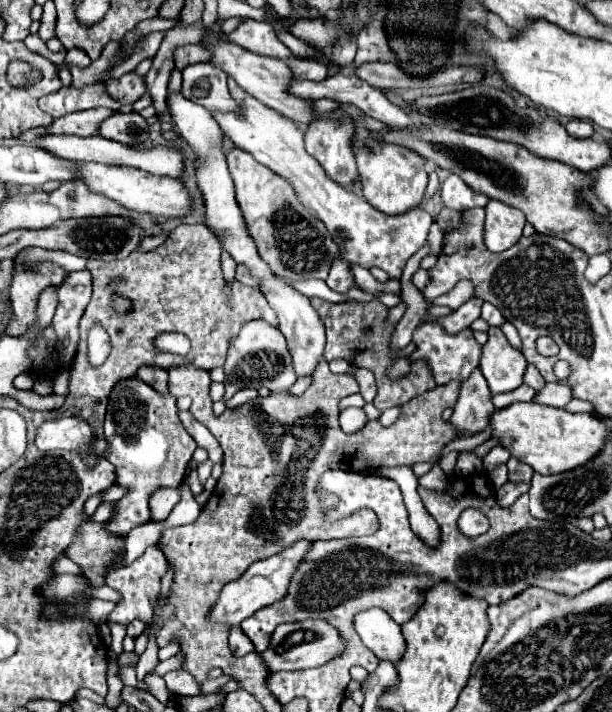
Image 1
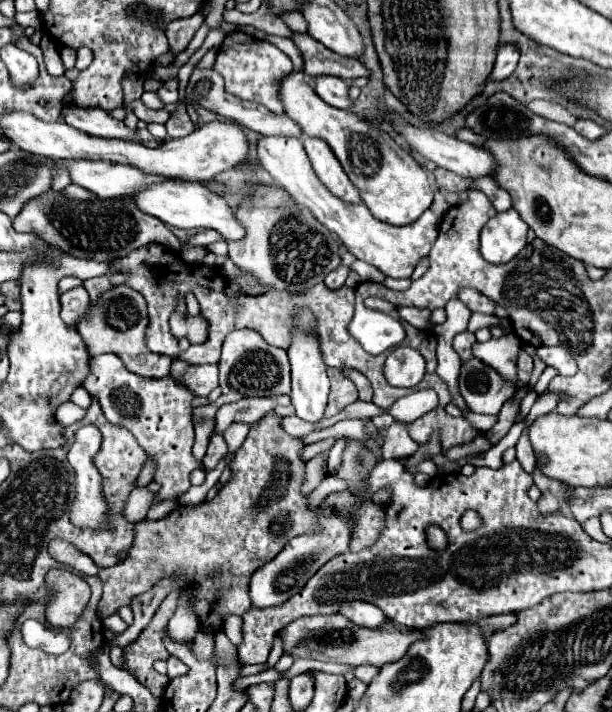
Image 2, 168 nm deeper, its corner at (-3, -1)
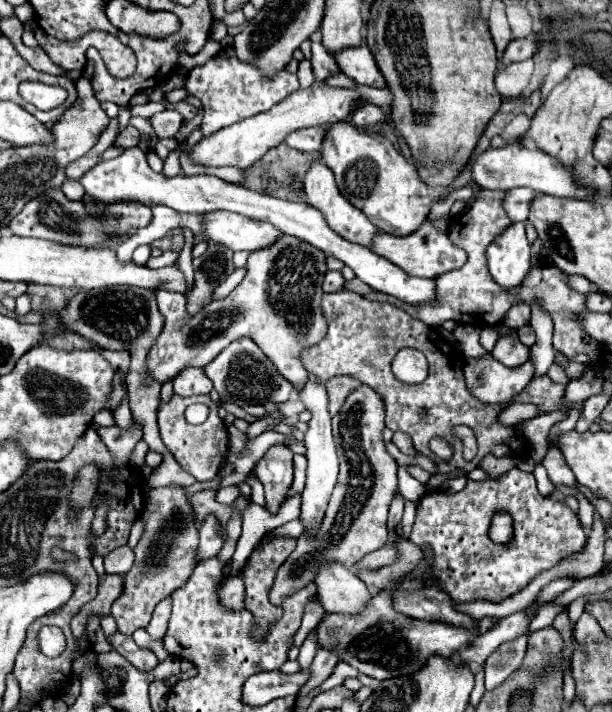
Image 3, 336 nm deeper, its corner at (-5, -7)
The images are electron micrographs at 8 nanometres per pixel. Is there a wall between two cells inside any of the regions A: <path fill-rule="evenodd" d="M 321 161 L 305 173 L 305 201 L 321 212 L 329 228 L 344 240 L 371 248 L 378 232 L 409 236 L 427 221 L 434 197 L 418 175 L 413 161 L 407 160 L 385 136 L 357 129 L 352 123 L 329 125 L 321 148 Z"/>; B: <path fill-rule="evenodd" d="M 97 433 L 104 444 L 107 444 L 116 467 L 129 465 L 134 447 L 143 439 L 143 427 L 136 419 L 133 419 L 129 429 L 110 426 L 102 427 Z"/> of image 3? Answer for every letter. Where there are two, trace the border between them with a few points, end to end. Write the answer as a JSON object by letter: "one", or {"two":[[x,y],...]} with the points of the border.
{"A":{"two":[[320,161],[331,171],[337,190],[359,209],[378,231]]},"B":"one"}

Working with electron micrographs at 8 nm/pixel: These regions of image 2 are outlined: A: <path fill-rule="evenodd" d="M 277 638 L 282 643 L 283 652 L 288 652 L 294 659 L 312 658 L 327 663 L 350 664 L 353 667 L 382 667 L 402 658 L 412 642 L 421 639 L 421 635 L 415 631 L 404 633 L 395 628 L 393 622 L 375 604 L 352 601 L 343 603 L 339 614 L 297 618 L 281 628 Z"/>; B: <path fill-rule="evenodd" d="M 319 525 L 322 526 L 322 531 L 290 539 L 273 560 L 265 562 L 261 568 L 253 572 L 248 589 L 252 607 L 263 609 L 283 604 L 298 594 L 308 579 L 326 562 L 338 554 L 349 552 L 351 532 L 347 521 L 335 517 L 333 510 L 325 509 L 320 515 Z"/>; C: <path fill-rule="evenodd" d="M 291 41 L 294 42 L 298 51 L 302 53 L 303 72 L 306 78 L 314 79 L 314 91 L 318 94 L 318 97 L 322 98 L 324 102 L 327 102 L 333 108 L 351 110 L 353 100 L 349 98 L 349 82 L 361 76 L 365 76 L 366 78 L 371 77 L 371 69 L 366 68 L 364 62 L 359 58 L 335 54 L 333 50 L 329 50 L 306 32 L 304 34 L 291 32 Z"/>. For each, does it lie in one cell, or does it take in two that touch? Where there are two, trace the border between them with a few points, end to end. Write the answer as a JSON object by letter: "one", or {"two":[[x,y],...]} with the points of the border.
{"A":{"two":[[339,614],[341,613],[358,625],[370,628],[378,628],[388,621]]},"B":"one","C":{"two":[[313,78],[323,74],[337,75],[348,82]]}}

